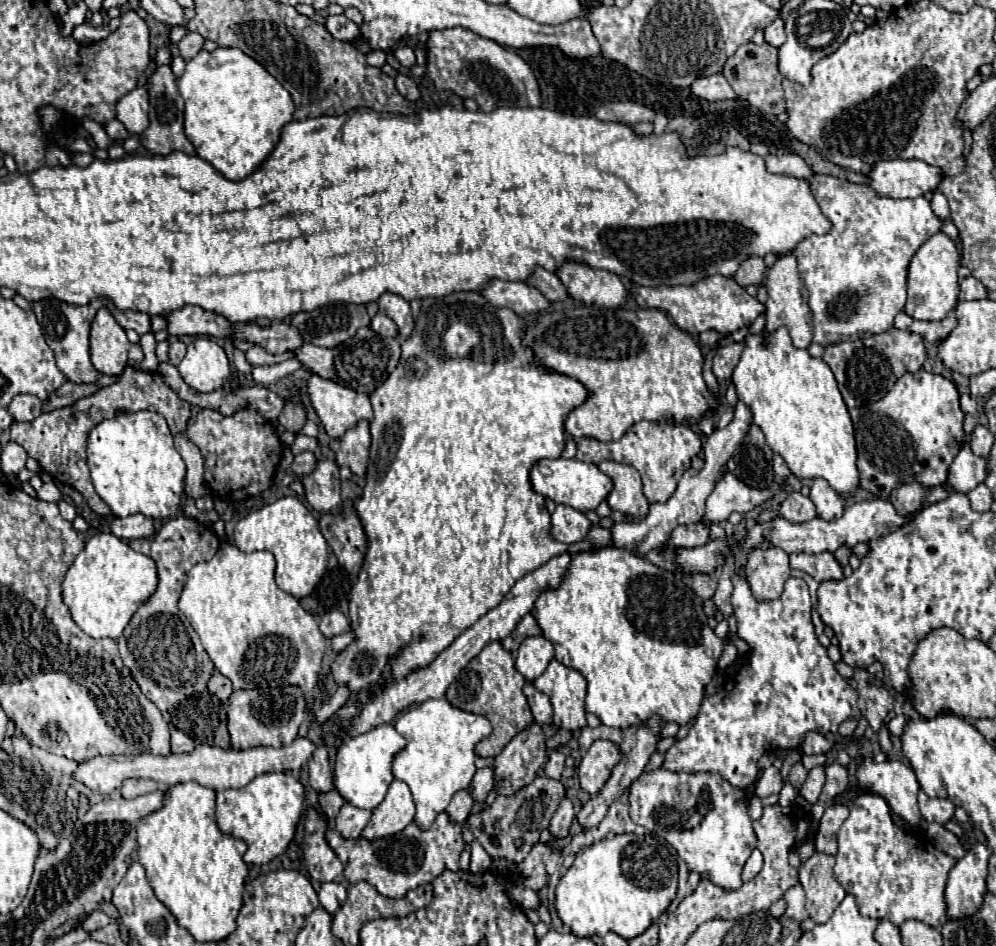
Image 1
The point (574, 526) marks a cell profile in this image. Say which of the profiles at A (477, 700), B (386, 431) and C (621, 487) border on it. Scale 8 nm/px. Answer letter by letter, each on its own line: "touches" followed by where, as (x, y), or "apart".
A: apart
B: touches (563, 541)
C: apart

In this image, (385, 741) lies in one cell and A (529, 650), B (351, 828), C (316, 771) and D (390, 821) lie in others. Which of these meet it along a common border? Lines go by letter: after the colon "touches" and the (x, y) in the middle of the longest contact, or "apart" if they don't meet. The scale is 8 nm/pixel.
A: apart
B: touches (358, 807)
C: touches (332, 777)
D: touches (385, 795)

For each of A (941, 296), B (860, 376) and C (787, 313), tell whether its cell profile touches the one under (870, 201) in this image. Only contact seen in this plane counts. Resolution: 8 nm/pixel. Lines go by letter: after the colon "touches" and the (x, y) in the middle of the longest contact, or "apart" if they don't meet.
A: touches (909, 264)
B: touches (859, 337)
C: touches (808, 294)

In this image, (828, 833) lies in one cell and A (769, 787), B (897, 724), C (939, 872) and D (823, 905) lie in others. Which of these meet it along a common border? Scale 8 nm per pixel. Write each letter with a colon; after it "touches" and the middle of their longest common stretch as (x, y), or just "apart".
A: apart
B: apart
C: touches (839, 828)
D: touches (825, 853)

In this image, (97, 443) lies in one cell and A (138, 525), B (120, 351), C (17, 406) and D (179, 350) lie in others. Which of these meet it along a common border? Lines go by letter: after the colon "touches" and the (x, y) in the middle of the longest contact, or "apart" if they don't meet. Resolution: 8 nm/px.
A: touches (136, 513)
B: apart
C: apart
D: apart

